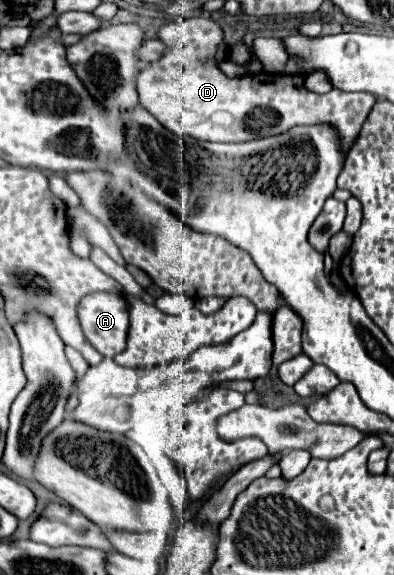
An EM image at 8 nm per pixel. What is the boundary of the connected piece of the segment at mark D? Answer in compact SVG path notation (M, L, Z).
M186 18L186 20L170 22L164 28L160 28L158 38L164 44L168 44L170 50L150 68L138 74L136 78L136 90L140 96L138 102L156 120L160 120L164 128L168 128L170 132L178 136L192 136L192 138L208 140L208 142L248 142L248 140L288 132L296 124L328 122L328 124L334 124L342 136L346 136L346 148L350 148L364 120L368 118L372 106L376 104L376 98L370 96L370 92L342 92L338 88L332 88L326 94L310 92L304 86L294 86L298 78L290 74L278 74L278 76L268 76L268 78L262 78L260 74L244 74L244 76L228 78L216 64L206 62L206 48L210 48L206 46L206 40L222 40L222 30L210 18Z

